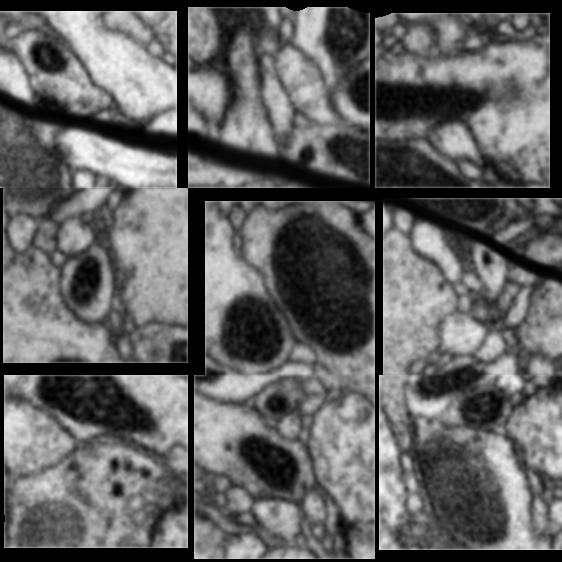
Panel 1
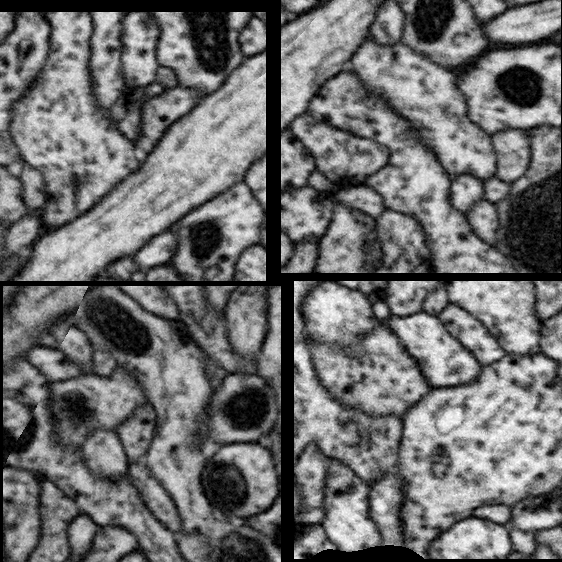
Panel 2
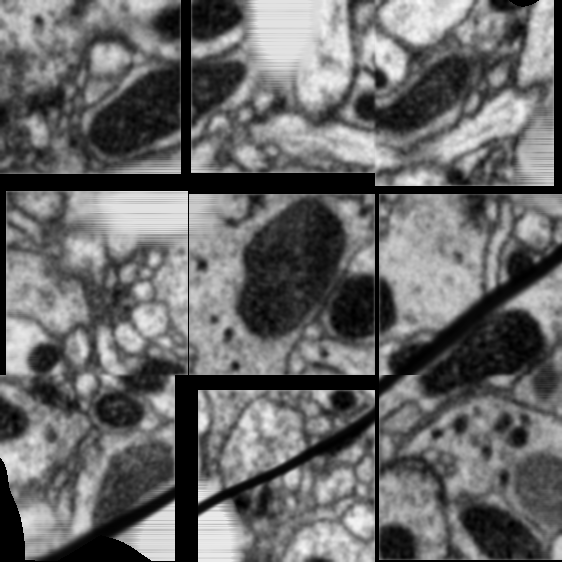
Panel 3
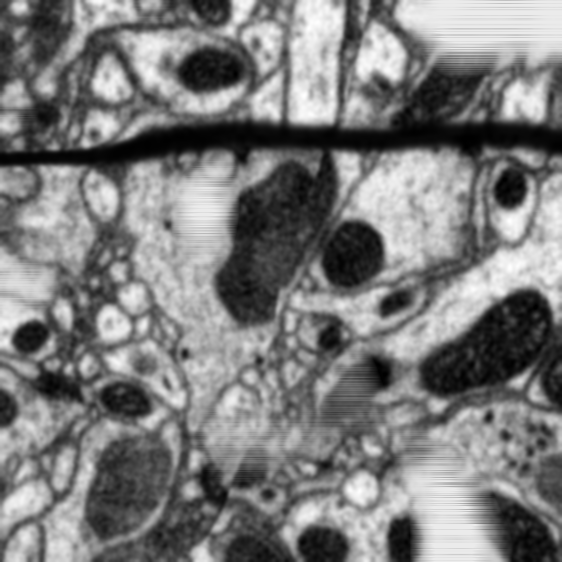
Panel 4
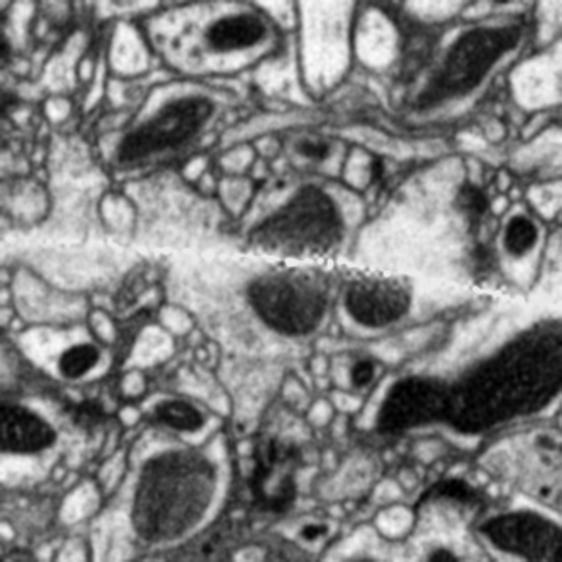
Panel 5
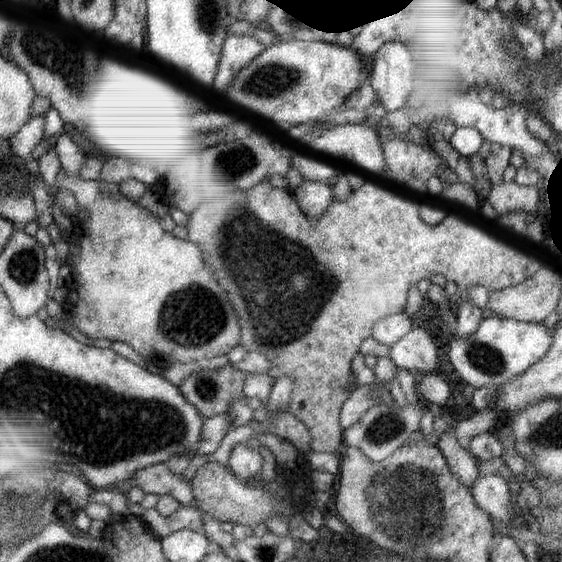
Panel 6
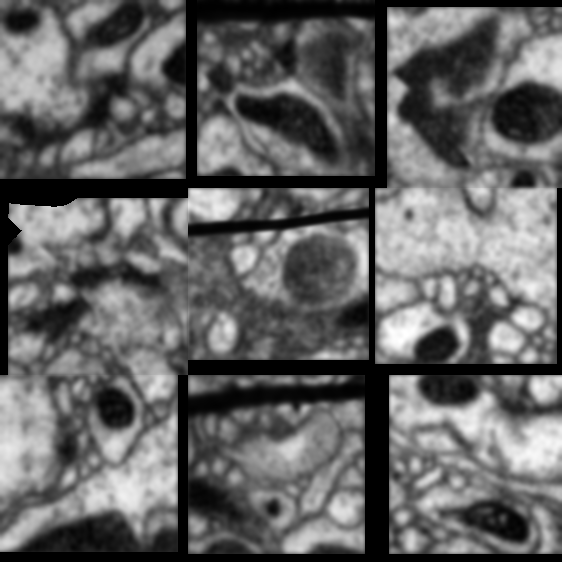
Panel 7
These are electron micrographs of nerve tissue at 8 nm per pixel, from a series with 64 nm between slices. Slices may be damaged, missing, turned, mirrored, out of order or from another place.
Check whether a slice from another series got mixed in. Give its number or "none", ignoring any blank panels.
2

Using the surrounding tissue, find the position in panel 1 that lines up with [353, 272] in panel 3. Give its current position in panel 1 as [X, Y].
[265, 294]

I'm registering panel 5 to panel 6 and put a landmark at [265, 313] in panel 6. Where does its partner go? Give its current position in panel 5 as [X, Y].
[304, 297]

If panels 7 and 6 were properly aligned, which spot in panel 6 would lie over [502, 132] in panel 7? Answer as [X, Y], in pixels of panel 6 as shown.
[224, 333]

